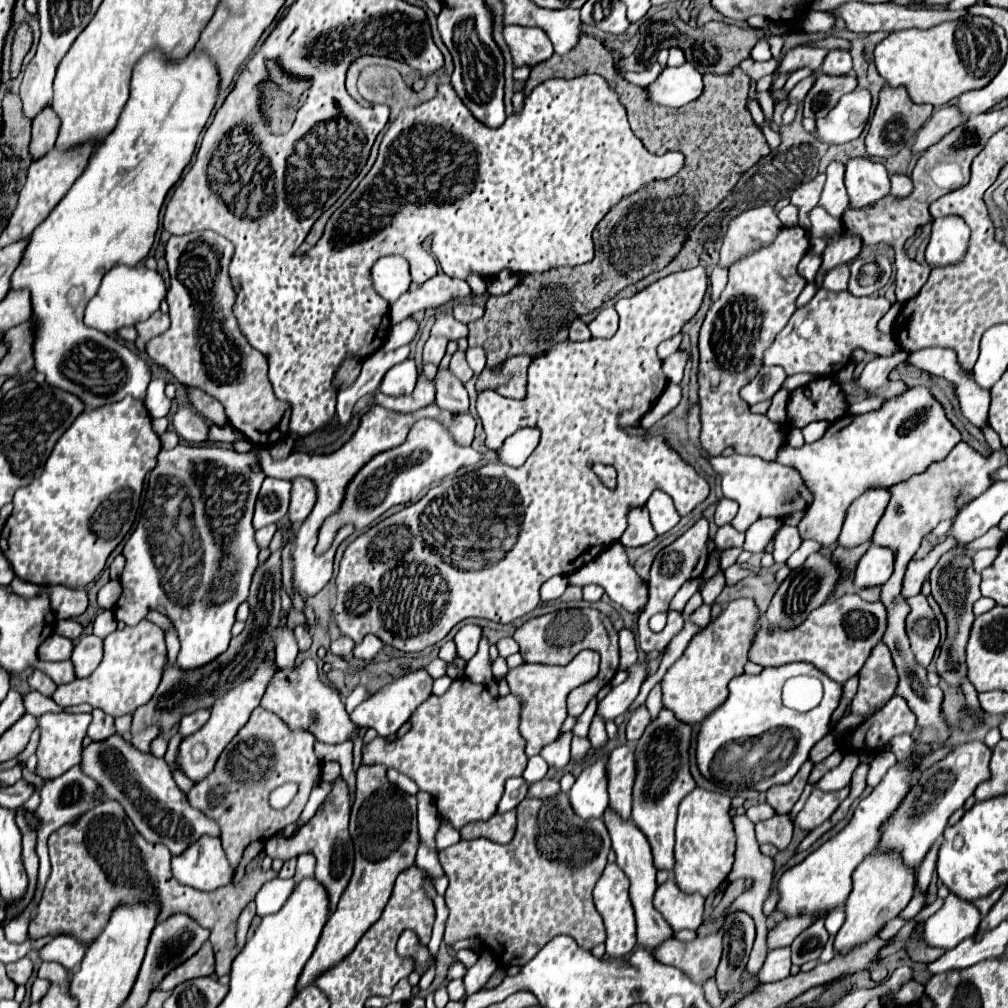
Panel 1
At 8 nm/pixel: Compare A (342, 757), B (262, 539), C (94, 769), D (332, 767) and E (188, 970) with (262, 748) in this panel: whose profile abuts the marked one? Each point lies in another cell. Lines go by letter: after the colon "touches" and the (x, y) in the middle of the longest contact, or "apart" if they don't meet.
A: touches (315, 753)
B: apart
C: touches (204, 814)
D: touches (320, 770)
E: apart

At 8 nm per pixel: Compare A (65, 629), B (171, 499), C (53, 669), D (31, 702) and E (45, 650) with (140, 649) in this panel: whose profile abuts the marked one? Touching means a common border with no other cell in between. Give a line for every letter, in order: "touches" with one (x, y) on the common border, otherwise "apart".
A: apart
B: touches (137, 623)
C: touches (66, 682)
D: touches (56, 702)
E: apart

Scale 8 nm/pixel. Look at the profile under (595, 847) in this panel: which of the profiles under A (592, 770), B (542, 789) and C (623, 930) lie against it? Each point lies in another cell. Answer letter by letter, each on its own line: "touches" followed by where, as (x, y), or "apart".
A: touches (578, 814)
B: touches (545, 797)
C: touches (592, 894)

